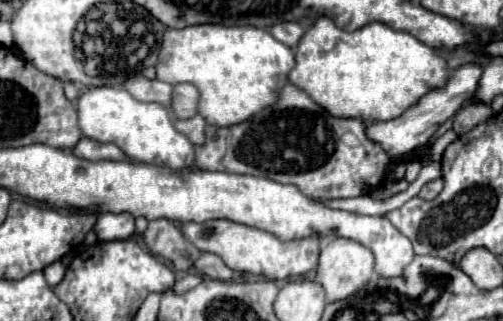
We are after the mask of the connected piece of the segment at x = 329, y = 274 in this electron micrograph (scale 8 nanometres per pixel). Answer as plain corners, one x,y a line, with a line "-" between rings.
335,239
321,249
319,267
317,267
317,283
323,285
329,303
343,301
355,295
361,287
365,287
365,283
369,283
371,277
373,277
373,253
365,245
351,239

